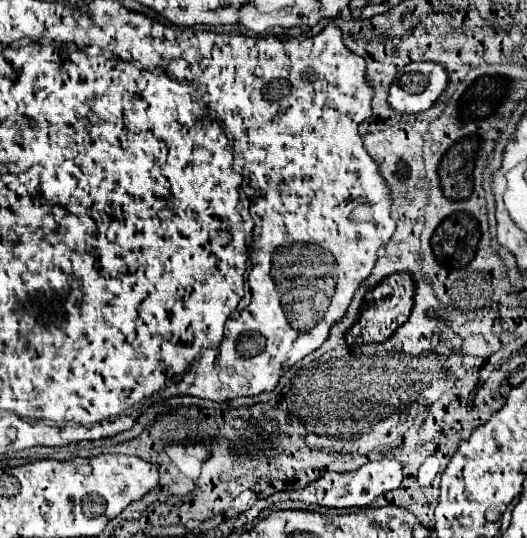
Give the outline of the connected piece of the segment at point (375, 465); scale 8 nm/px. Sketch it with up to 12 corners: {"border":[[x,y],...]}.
{"border":[[369,461],[351,473],[325,473],[303,489],[257,501],[261,509],[299,499],[329,507],[363,507],[401,485],[401,463]]}

